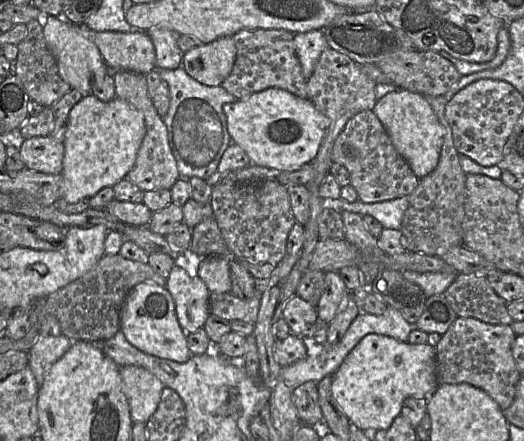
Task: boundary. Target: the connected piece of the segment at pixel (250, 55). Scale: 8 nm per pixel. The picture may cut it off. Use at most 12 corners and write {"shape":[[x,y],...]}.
{"shape":[[242,30],[221,86],[236,99],[269,88],[308,99],[294,34]]}

